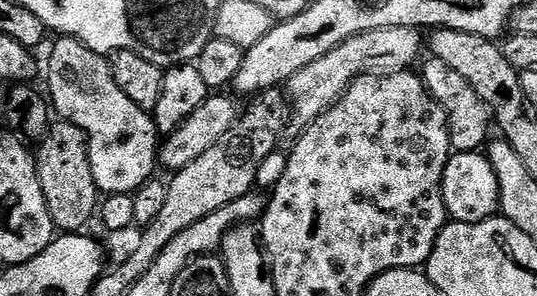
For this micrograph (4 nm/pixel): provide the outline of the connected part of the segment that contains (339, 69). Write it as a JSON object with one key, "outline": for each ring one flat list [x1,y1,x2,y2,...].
{"outline":[[373,29,369,33,349,37,349,41,341,41,341,45,337,45,337,49,329,49,325,57,317,57,317,61,305,65,305,69,293,73,293,77,285,85,285,91,291,100,292,108,297,112,297,119,299,115,300,128,306,129,314,119,325,114,346,93,351,82,360,79,362,75,392,75,414,68,419,46,422,43,424,46,425,43,424,36,422,39,419,35,422,34,416,29]]}

